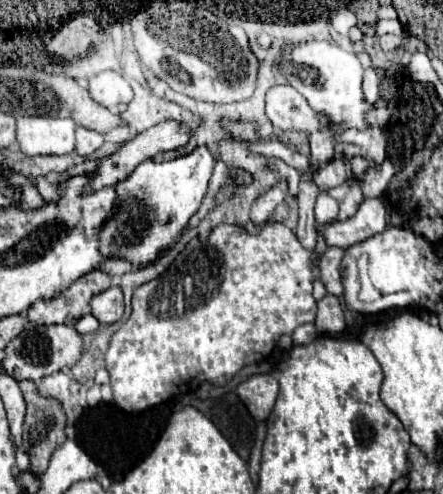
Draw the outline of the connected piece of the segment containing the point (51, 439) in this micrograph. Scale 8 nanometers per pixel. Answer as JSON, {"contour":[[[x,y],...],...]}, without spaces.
{"contour":[[[21,381],[19,385],[25,395],[25,403],[27,403],[27,415],[25,415],[25,423],[23,423],[23,445],[25,445],[27,453],[31,455],[31,471],[41,475],[49,465],[51,453],[67,439],[65,437],[67,417],[63,413],[63,405],[59,405],[59,401],[55,401],[53,397],[43,397],[37,391],[37,385],[33,381]]]}

